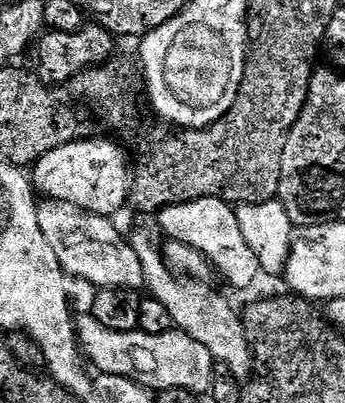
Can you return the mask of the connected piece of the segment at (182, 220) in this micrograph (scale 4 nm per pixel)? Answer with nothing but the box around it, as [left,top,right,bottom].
[157,198,261,288]

